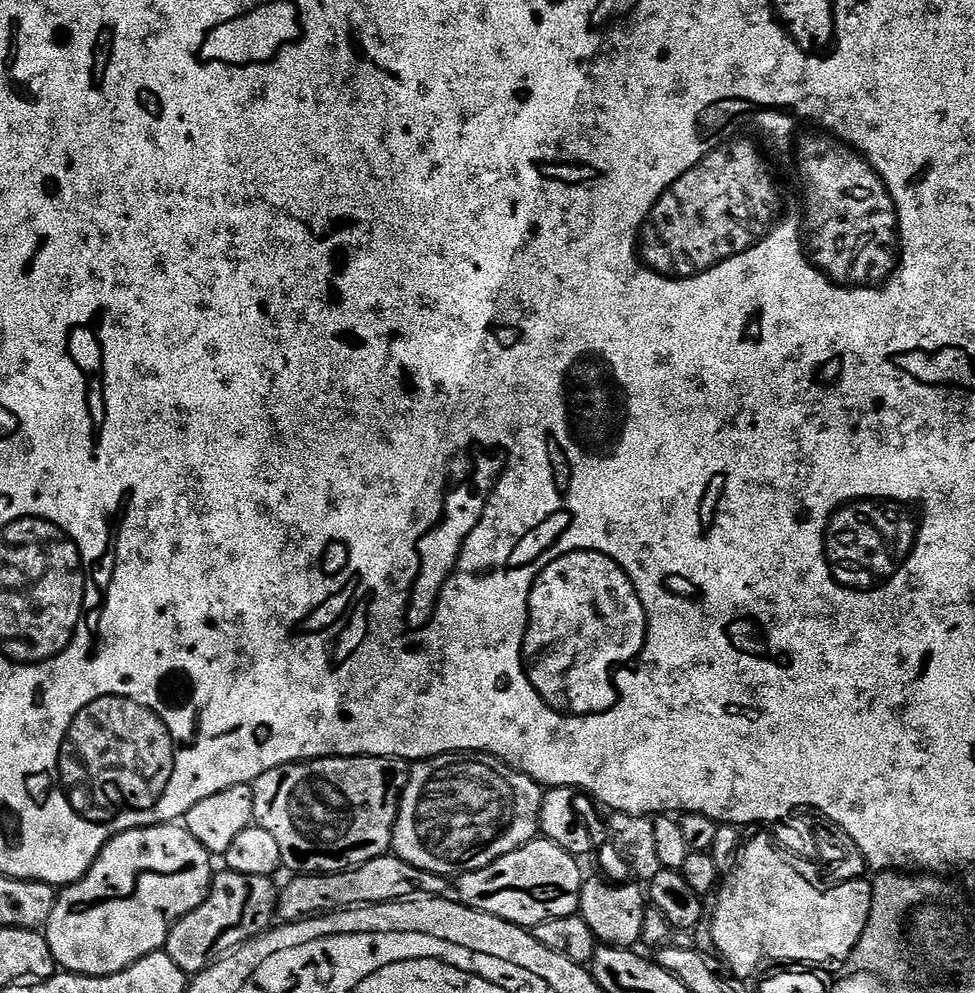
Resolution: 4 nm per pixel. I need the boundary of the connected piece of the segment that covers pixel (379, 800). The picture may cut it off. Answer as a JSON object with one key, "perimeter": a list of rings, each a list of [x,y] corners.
{"perimeter":[[[329,756],[319,760],[309,760],[298,764],[283,764],[274,770],[266,770],[252,784],[252,801],[254,810],[252,818],[255,827],[267,830],[278,842],[278,854],[281,865],[289,868],[289,873],[314,876],[321,872],[345,872],[347,868],[357,868],[359,864],[370,862],[374,858],[385,855],[392,847],[392,828],[396,825],[396,813],[400,811],[400,795],[408,785],[410,768],[403,760],[390,756]]]}

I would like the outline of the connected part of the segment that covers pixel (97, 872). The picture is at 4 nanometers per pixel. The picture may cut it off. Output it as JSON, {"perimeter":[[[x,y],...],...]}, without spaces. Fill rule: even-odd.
{"perimeter":[[[176,822],[170,824],[153,824],[151,828],[135,828],[129,832],[118,834],[112,840],[109,840],[105,844],[104,849],[96,855],[96,860],[90,866],[88,873],[81,880],[76,881],[76,883],[67,885],[56,897],[56,905],[46,925],[46,935],[48,937],[48,945],[54,954],[57,965],[65,973],[77,976],[113,976],[122,970],[126,970],[134,962],[138,962],[150,954],[161,951],[166,938],[170,934],[170,930],[176,923],[186,914],[190,914],[190,910],[194,910],[207,898],[214,875],[212,860],[214,860],[213,853],[207,852],[202,846],[202,842],[198,842],[198,838],[191,836],[187,828]]]}

